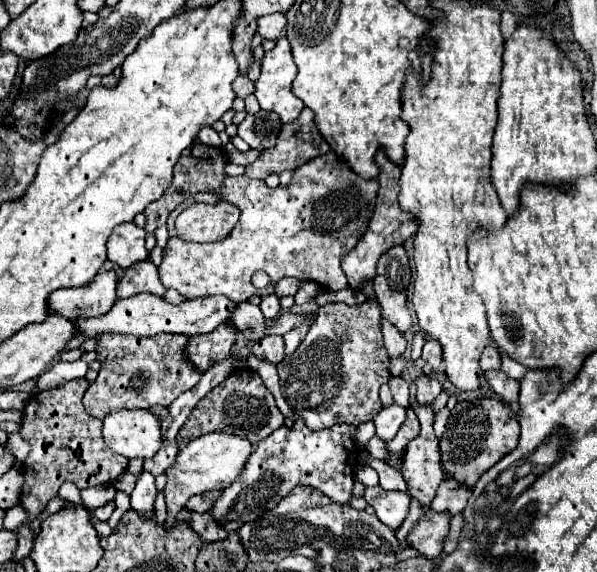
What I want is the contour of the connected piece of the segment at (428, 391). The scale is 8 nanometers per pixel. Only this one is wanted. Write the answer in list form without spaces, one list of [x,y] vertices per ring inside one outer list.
[[[419,375],[415,379],[415,387],[417,387],[415,395],[417,395],[419,403],[433,403],[435,397],[443,391],[443,385],[433,375]]]

